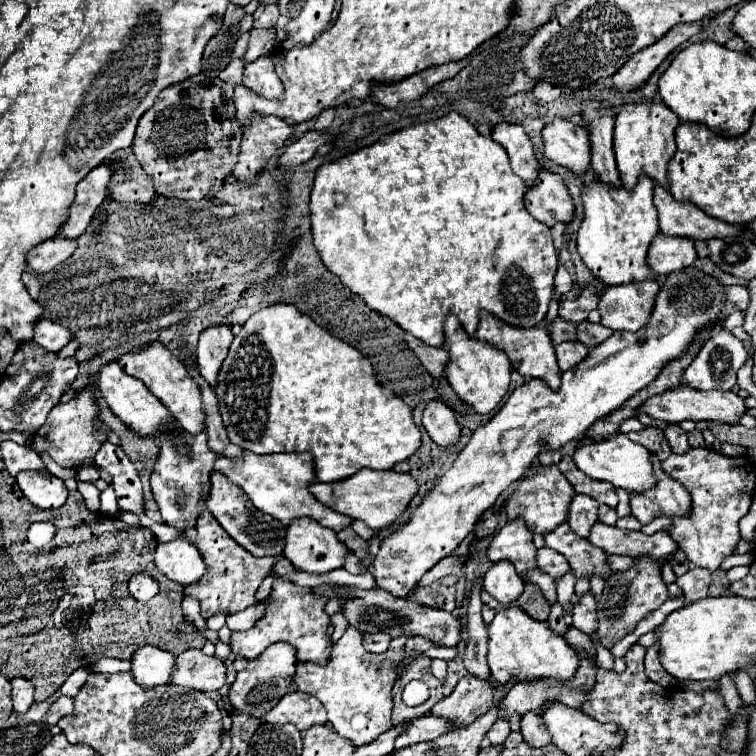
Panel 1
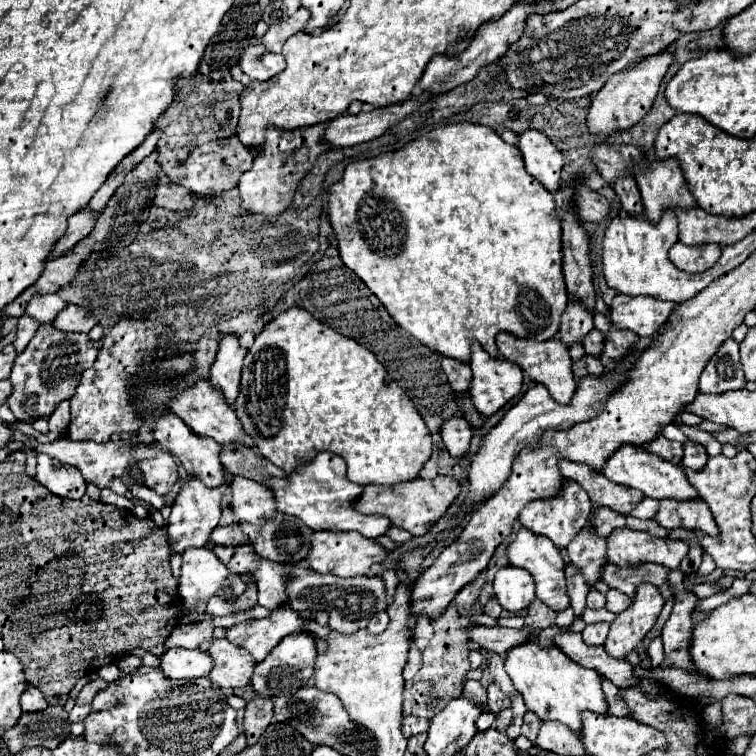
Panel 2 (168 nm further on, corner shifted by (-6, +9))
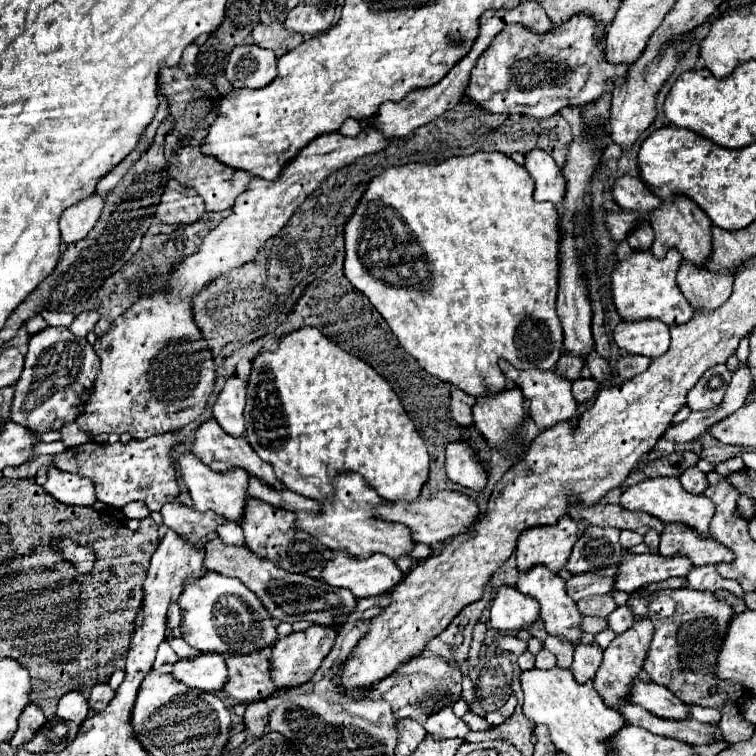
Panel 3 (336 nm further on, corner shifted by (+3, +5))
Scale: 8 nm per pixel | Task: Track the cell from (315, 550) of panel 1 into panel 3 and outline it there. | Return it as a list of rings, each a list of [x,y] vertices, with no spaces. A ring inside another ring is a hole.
[[[336,552],[332,560],[322,568],[322,580],[330,586],[350,588],[356,598],[378,596],[392,590],[402,578],[402,570],[392,558],[384,554],[372,554],[364,560],[348,556],[348,552]]]

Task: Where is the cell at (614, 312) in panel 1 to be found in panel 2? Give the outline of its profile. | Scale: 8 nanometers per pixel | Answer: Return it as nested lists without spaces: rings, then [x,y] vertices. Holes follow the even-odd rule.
[[[617,294],[611,304],[611,320],[615,328],[631,330],[637,336],[651,338],[669,318],[675,304],[653,300],[651,296],[621,296]]]

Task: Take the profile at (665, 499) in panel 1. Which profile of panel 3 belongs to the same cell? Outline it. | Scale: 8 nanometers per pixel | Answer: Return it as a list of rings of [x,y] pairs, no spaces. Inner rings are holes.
[[[664,524],[664,532],[660,534],[660,554],[682,554],[688,556],[696,566],[734,560],[734,554],[728,552],[724,544],[714,538],[704,540],[702,536],[696,536],[692,528],[684,528],[684,524]]]

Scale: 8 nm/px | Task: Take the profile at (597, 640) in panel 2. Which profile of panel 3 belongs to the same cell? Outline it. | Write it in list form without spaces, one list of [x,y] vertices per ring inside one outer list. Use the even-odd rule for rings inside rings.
[[[578,644],[574,650],[574,662],[570,670],[578,682],[592,680],[602,660],[602,648],[598,644]]]

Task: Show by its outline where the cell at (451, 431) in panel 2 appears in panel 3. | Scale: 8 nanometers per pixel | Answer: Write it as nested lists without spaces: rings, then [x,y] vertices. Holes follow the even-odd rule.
[[[450,442],[446,446],[444,468],[452,482],[472,490],[482,490],[486,486],[486,472],[478,462],[476,452],[466,442]]]

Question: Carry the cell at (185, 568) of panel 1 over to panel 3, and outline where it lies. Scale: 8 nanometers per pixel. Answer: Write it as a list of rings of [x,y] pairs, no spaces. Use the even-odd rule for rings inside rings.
[[[206,572],[200,578],[188,578],[184,592],[178,598],[182,610],[182,636],[184,640],[202,652],[230,652],[230,654],[252,654],[266,646],[272,646],[278,638],[272,616],[260,604],[258,596],[248,590],[240,580],[220,576],[218,572]]]

